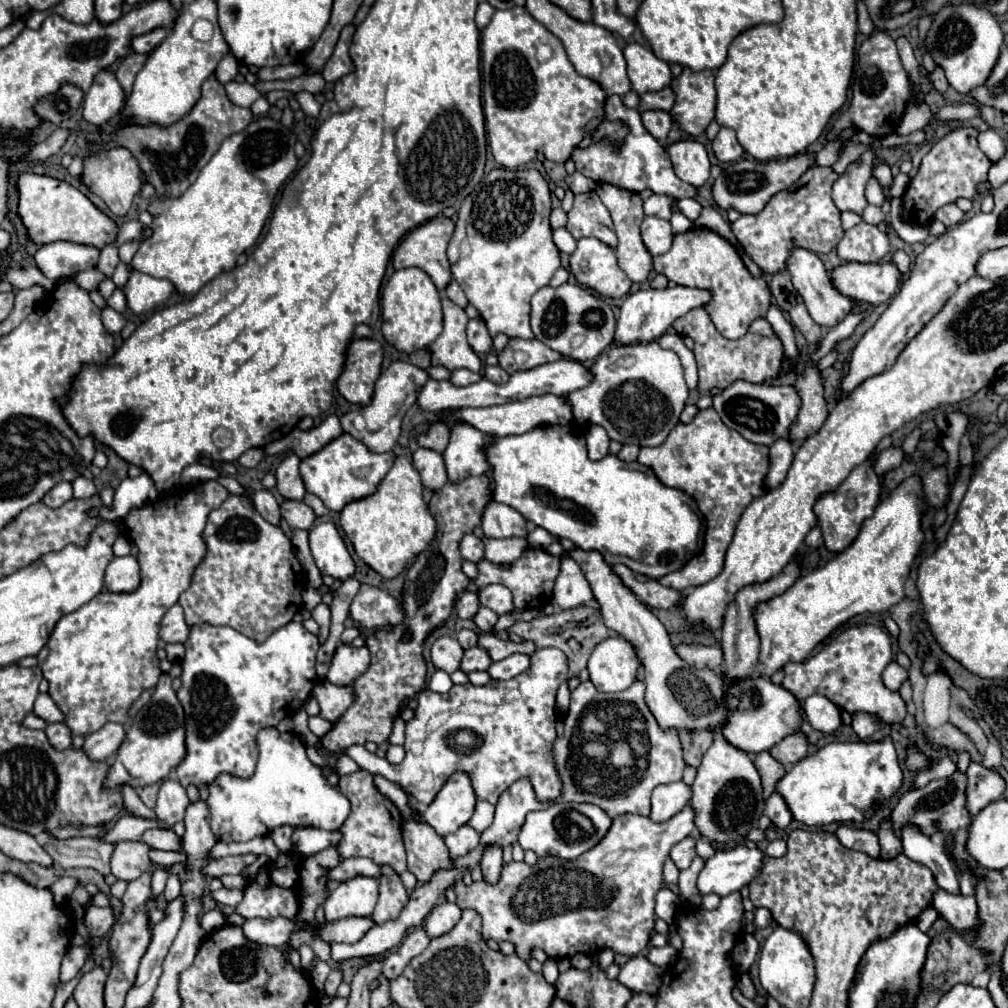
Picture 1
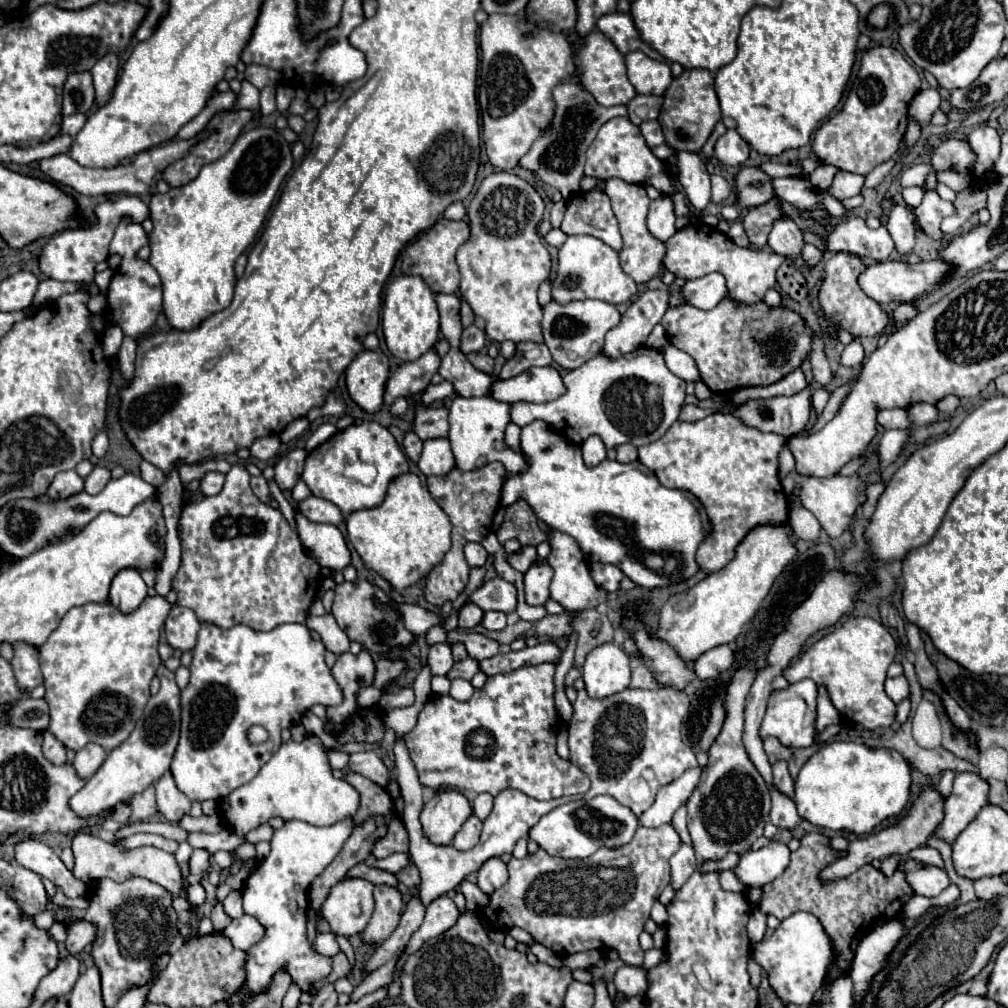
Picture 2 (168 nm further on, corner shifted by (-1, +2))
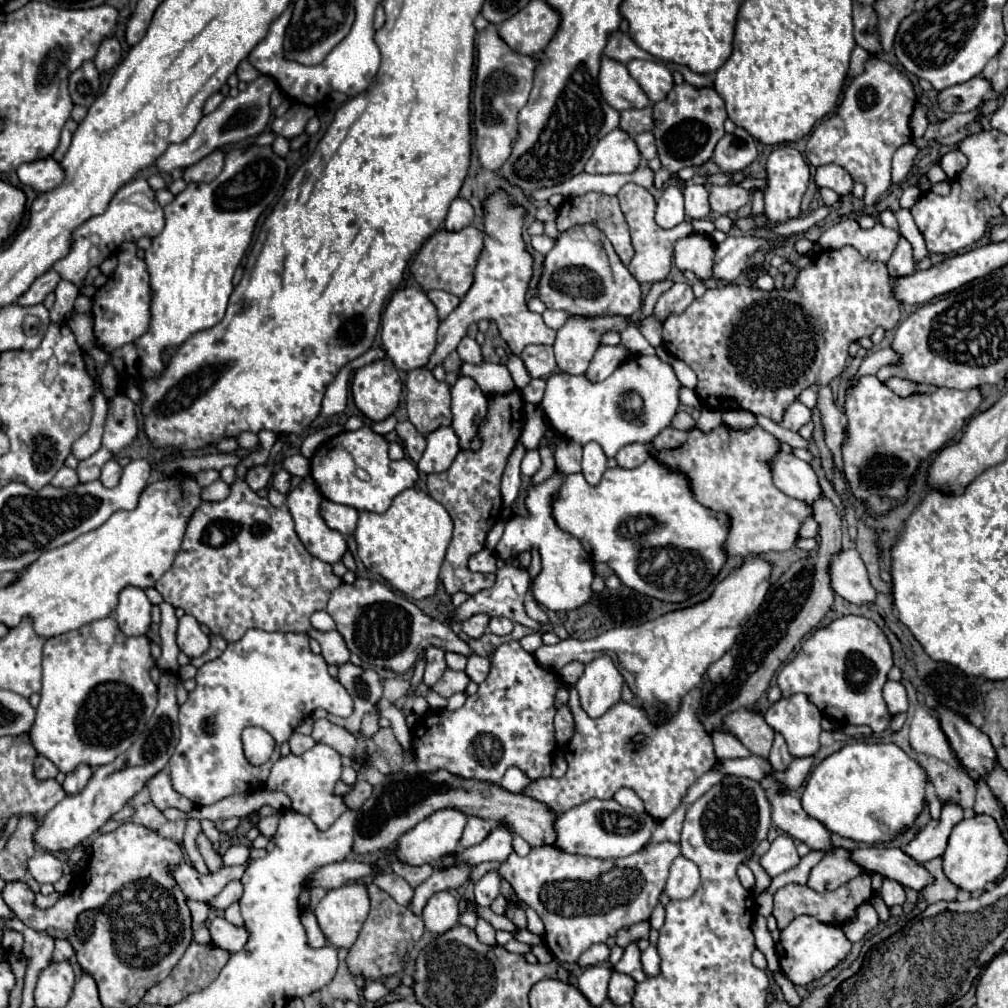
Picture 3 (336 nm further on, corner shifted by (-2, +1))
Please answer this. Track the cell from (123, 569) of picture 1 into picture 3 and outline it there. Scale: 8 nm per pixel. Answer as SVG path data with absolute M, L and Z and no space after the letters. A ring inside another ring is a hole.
M125 587L119 593L119 605L115 613L123 635L129 637L147 635L151 627L151 603L143 589Z

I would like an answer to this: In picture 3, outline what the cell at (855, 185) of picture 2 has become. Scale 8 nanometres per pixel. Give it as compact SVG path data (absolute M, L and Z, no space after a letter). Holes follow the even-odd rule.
M821 165L815 173L815 183L819 187L833 189L837 195L849 195L853 189L853 179L851 175L839 167L839 165Z

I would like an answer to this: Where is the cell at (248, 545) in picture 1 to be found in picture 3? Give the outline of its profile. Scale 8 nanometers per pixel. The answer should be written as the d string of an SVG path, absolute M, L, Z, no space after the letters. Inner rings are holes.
M259 445L259 449L251 451L237 465L237 481L231 485L231 495L225 501L203 503L191 515L181 549L171 569L155 583L155 589L169 605L183 609L187 615L193 615L199 623L207 625L211 633L223 637L225 641L237 641L241 635L245 635L247 629L253 627L279 633L307 633L311 629L309 617L315 611L325 609L329 595L343 583L343 579L333 573L329 563L313 557L303 547L293 529L291 513L287 509L273 507L269 499L261 499L245 483L245 471L265 461L267 447Z

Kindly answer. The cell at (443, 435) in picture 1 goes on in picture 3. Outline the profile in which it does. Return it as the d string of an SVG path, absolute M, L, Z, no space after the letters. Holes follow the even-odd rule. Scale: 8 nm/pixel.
M415 369L407 375L407 415L421 435L451 425L451 389L437 381L429 369Z

